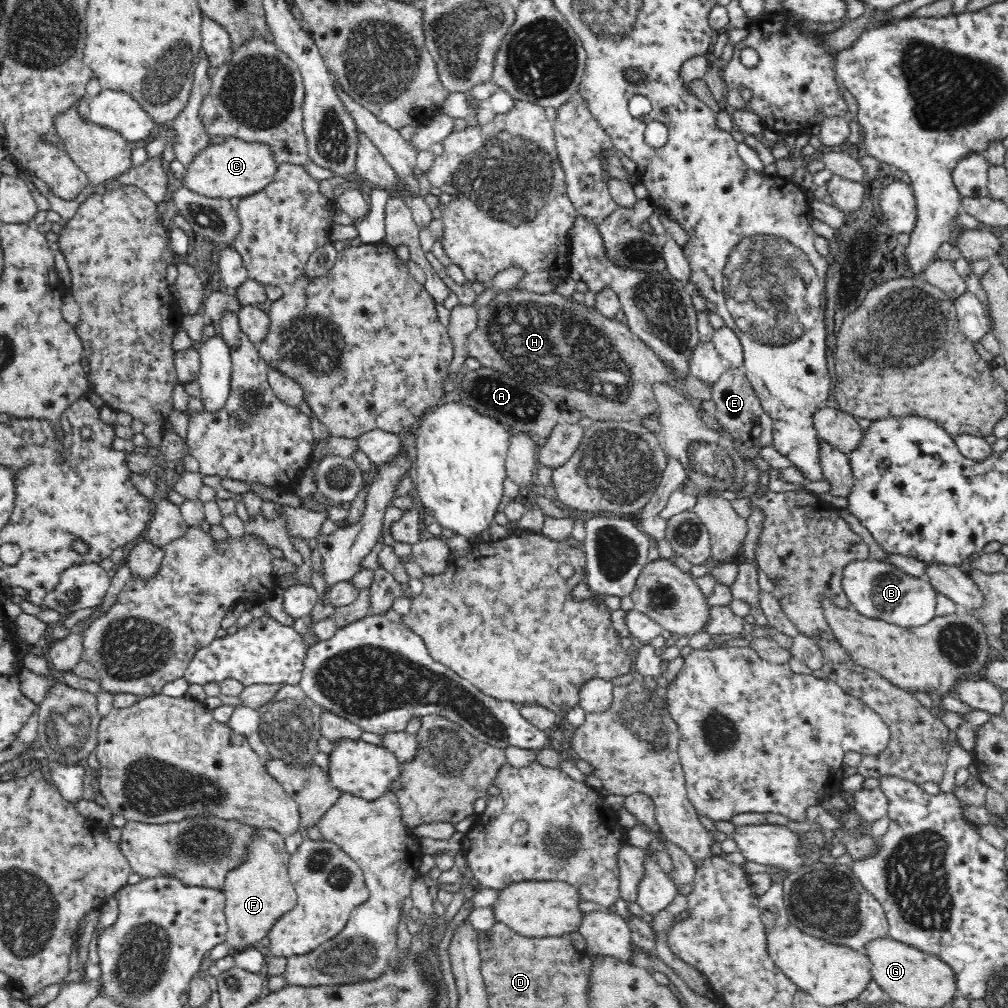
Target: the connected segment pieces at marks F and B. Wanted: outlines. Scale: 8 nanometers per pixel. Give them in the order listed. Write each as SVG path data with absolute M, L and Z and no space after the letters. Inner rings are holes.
M258 830L259 836L251 843L246 860L232 870L225 878L225 919L228 932L226 944L240 954L254 949L256 942L262 942L272 930L272 926L288 912L292 912L297 904L297 892L290 880L289 860L286 844L281 833L275 830Z
M868 558L852 561L844 567L841 585L851 608L866 618L912 628L924 626L936 617L938 592L928 579L910 576L890 562L868 561Z

